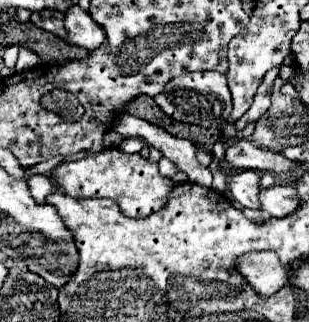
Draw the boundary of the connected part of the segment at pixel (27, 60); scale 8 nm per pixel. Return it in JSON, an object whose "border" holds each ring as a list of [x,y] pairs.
{"border":[[[20,48],[20,54],[18,54],[18,64],[16,64],[16,72],[24,72],[24,70],[32,70],[40,64],[40,58],[38,54],[34,54],[32,50],[28,48]]]}

